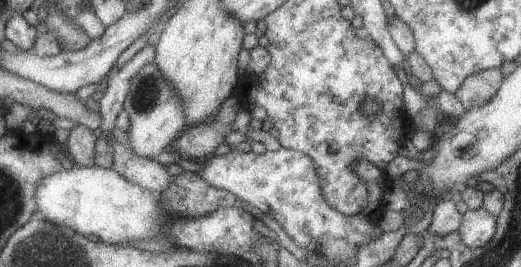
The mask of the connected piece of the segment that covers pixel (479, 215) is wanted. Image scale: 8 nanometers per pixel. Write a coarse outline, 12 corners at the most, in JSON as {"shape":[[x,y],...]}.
{"shape":[[485,209],[461,215],[457,239],[471,249],[495,233]]}

